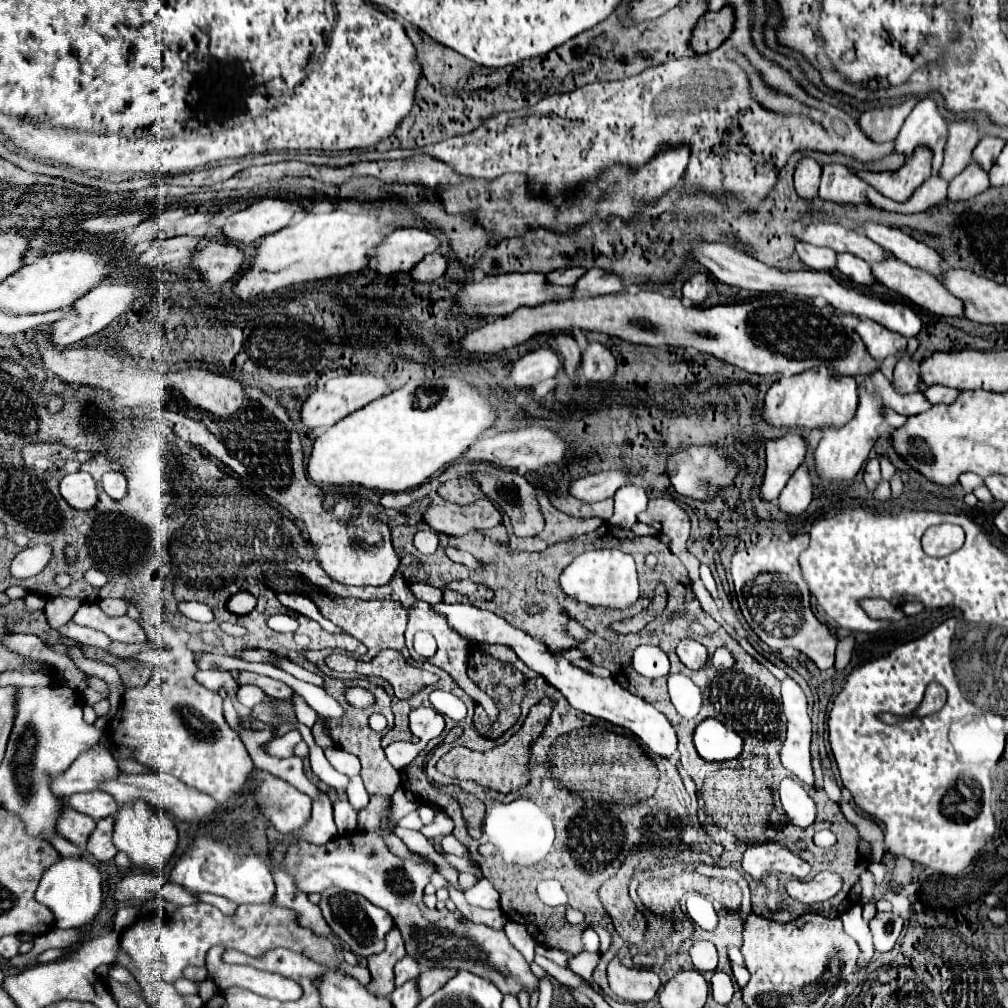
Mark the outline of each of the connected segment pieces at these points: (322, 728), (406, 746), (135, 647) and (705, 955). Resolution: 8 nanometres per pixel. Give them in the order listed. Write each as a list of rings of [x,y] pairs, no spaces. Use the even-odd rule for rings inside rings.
[[[325,720],[323,724],[315,724],[315,726],[313,726],[313,738],[315,738],[317,746],[321,746],[323,750],[325,750],[325,748],[335,748],[335,742],[333,742],[333,738],[331,738],[331,734],[329,734],[327,720]]]
[[[393,742],[385,748],[385,756],[395,770],[403,770],[407,764],[411,764],[419,752],[421,744],[413,742]]]
[[[113,642],[113,652],[119,658],[133,658],[141,650],[143,650],[143,644],[119,644],[119,642]]]
[[[707,940],[693,942],[693,946],[689,948],[689,956],[695,968],[701,972],[711,972],[717,968],[717,948],[713,942],[707,942]]]

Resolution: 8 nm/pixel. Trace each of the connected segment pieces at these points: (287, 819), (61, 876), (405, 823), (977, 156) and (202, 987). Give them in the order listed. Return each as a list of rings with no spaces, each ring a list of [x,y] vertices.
[[[257,770],[257,802],[265,818],[283,834],[293,834],[309,822],[311,798],[291,784]]]
[[[61,856],[55,864],[45,868],[37,888],[37,900],[51,908],[57,928],[87,926],[97,916],[103,902],[101,874],[85,856]]]
[[[411,812],[411,814],[403,816],[397,824],[399,824],[401,828],[413,828],[413,830],[423,828],[423,822],[421,822],[421,818],[419,818],[419,814],[417,814],[417,812]]]
[[[985,136],[981,138],[981,142],[975,146],[973,150],[973,160],[979,162],[985,170],[991,170],[991,166],[995,164],[999,152],[1003,150],[1005,140],[997,138],[997,136]]]
[[[203,980],[203,982],[199,982],[199,996],[201,996],[203,1002],[209,1002],[217,992],[219,992],[219,990],[217,990],[215,982],[211,982],[211,980]]]

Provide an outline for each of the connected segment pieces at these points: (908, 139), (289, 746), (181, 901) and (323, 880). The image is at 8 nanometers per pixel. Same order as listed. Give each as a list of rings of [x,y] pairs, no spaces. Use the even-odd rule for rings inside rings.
[[[929,96],[923,98],[907,116],[899,136],[895,138],[895,152],[907,156],[921,144],[933,150],[933,172],[939,172],[947,144],[947,120],[941,116],[937,102]]]
[[[296,729],[285,732],[281,738],[273,738],[269,744],[267,744],[267,752],[273,754],[273,756],[279,756],[279,758],[287,758],[287,756],[293,756],[293,746],[299,744],[303,738]]]
[[[165,882],[165,886],[159,890],[157,896],[163,898],[163,900],[167,900],[167,902],[171,902],[171,904],[175,904],[175,906],[185,906],[185,904],[197,902],[197,900],[193,898],[193,894],[189,894],[183,886],[179,886],[179,884],[169,884],[169,882]]]
[[[391,808],[381,812],[381,822],[373,830],[355,830],[351,834],[339,834],[327,844],[315,846],[309,842],[299,842],[287,854],[289,872],[293,872],[297,888],[303,892],[325,892],[327,888],[341,888],[347,892],[355,892],[365,896],[369,902],[387,910],[399,928],[407,954],[413,956],[423,968],[443,966],[469,970],[477,976],[491,980],[503,994],[517,996],[521,990],[533,990],[539,984],[539,978],[531,972],[525,958],[519,950],[509,942],[503,930],[493,930],[485,924],[475,924],[467,920],[461,912],[457,918],[447,918],[443,912],[429,910],[423,904],[423,888],[431,882],[431,874],[435,872],[431,858],[417,854],[421,858],[399,858],[393,854],[385,840],[385,830],[393,832],[391,824]]]

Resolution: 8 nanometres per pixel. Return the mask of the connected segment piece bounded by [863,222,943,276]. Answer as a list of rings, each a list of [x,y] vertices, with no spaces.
[[[863,222],[863,234],[881,248],[885,248],[887,252],[891,252],[895,258],[911,266],[923,268],[935,276],[939,276],[943,270],[943,266],[939,266],[939,254],[933,248],[925,246],[923,242],[917,242],[899,228],[889,228],[875,222]]]

